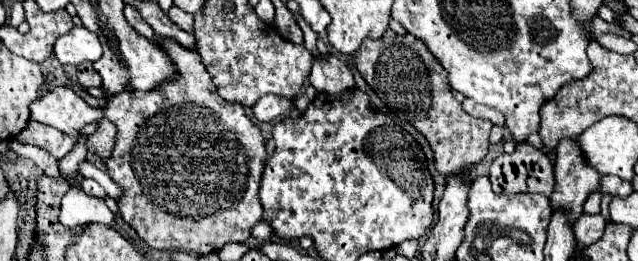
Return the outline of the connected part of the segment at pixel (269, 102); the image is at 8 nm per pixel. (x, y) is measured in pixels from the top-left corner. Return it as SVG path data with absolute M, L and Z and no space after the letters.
M276 94L262 96L262 98L252 106L254 118L260 120L260 122L270 122L272 118L286 116L286 114L290 114L290 110L292 110L292 100L286 100L286 98L276 96Z

